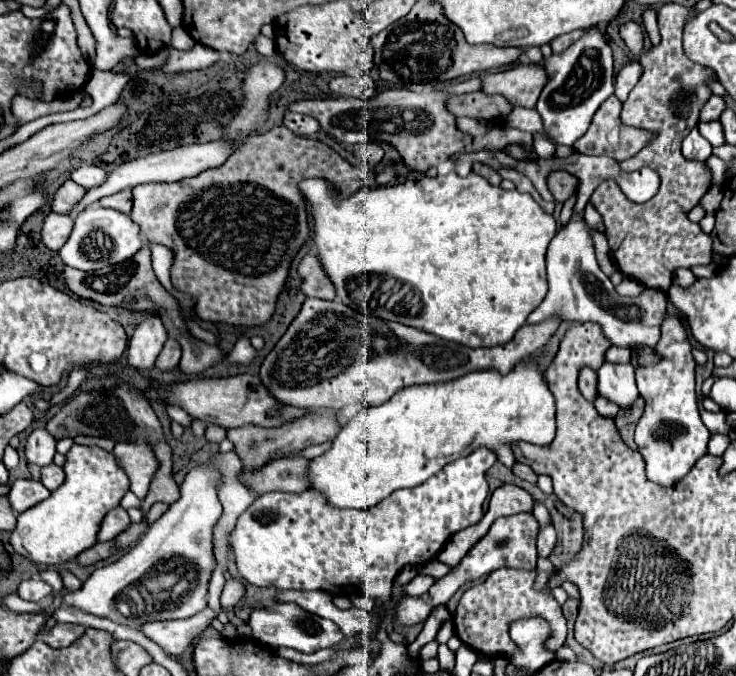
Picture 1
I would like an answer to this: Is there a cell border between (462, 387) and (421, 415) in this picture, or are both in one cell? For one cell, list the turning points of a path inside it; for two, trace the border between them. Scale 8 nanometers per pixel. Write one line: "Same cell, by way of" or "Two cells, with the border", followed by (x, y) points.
Same cell, by way of (455, 389), (444, 414)

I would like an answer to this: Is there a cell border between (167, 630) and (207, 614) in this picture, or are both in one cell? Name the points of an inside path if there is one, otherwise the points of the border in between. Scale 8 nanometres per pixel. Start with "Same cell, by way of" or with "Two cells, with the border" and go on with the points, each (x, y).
Same cell, by way of (187, 625)

